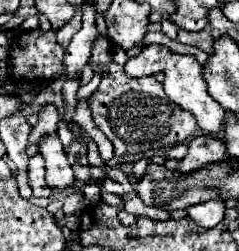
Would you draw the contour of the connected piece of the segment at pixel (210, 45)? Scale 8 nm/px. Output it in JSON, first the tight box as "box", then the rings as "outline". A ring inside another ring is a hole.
{"box":[162,20,214,54],"outline":[[[170,20],[162,22],[162,32],[166,32],[170,38],[178,40],[180,44],[188,44],[188,46],[198,46],[202,48],[206,54],[214,54],[214,38],[210,28],[202,30],[202,32],[186,32],[178,26],[174,26]]]}

